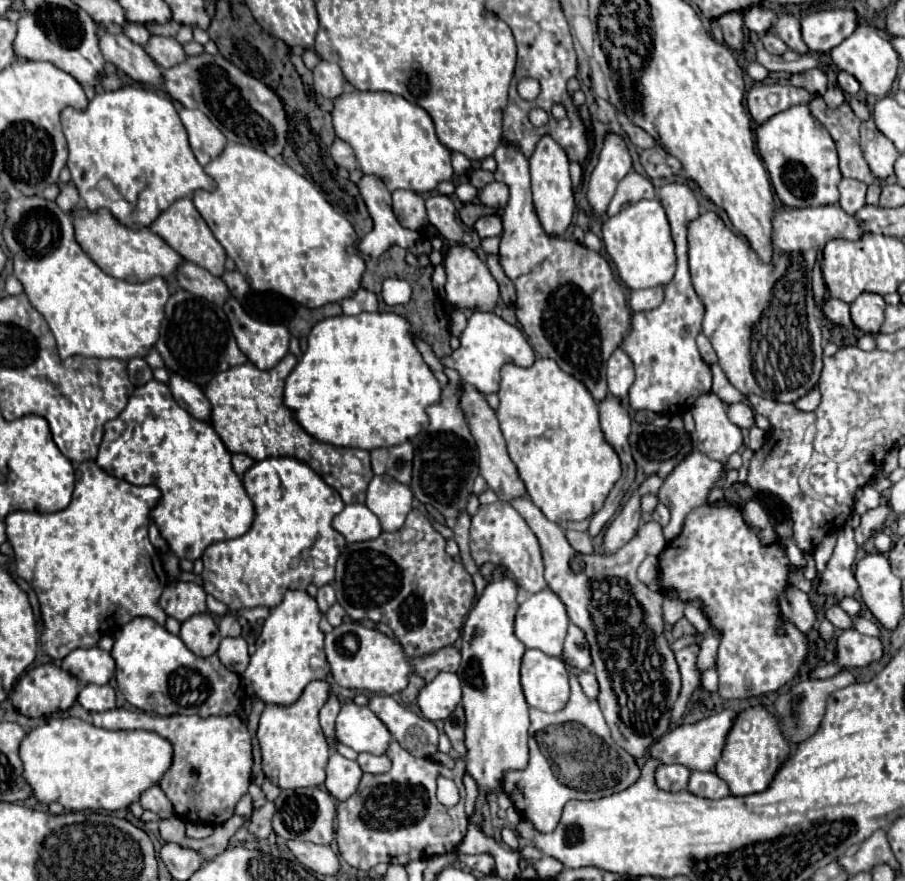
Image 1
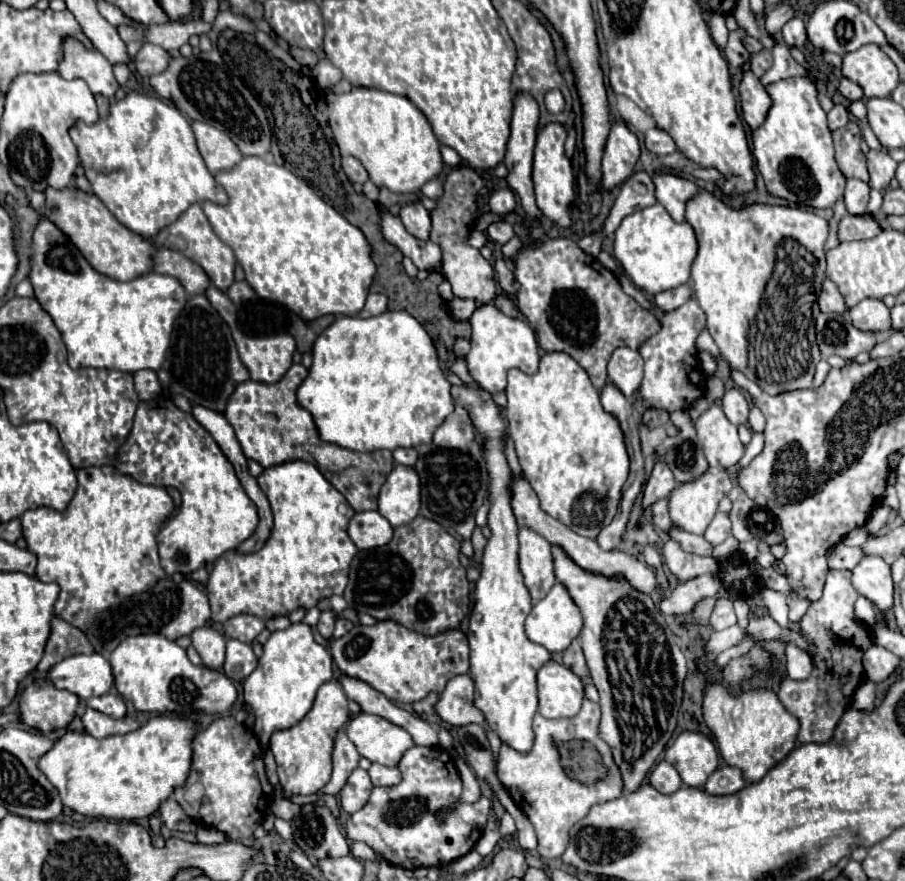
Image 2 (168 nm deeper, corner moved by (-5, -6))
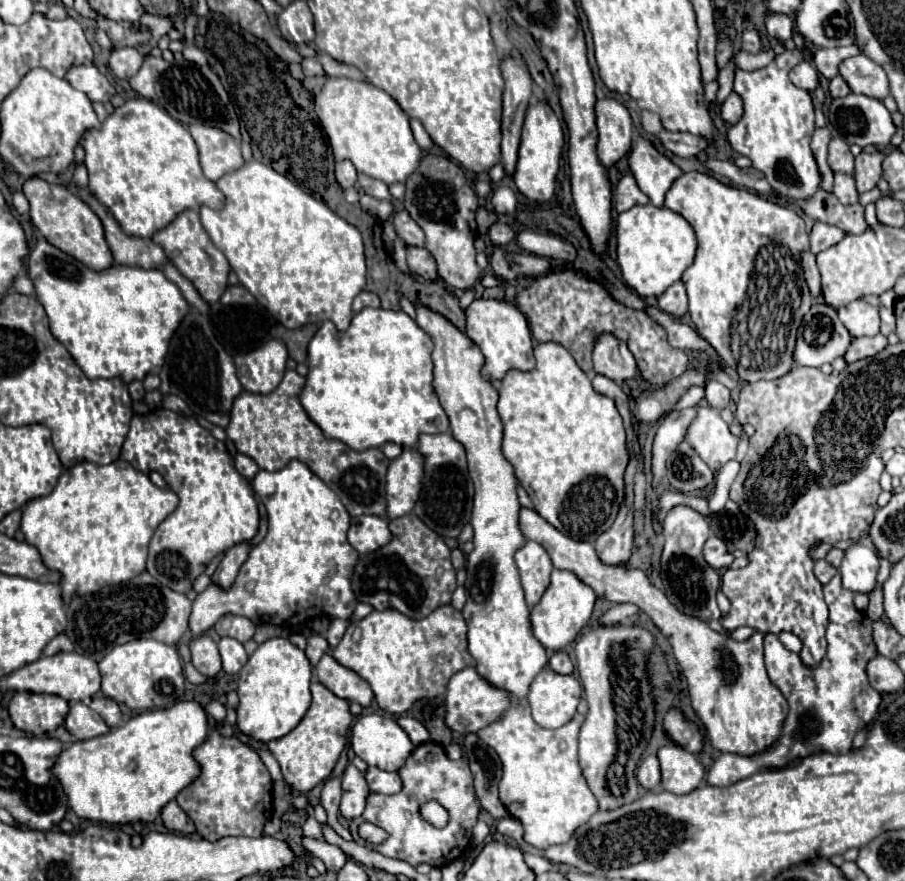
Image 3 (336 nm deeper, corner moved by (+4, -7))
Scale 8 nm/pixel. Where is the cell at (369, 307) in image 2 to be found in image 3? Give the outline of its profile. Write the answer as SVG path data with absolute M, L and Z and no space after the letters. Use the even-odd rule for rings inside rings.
M361 292L361 294L357 294L357 298L353 300L353 312L359 312L359 310L363 310L363 308L367 308L367 306L379 308L379 306L381 306L379 296L373 294L373 292Z

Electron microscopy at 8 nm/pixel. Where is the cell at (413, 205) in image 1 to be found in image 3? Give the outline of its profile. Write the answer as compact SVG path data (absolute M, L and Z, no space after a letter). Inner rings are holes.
M405 210L397 212L393 216L393 226L397 236L407 244L407 246L423 246L425 244L425 234L423 230L413 222L413 218L409 218L409 214Z

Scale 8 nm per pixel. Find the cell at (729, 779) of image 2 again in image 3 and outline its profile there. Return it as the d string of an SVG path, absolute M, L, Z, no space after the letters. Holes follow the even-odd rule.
M835 574L831 582L823 586L823 594L829 606L829 650L817 668L807 668L799 654L789 652L779 642L777 634L765 634L767 674L789 702L789 712L783 722L781 736L773 746L751 756L721 754L707 776L711 786L731 786L733 782L749 778L763 768L785 768L821 752L847 754L851 750L853 736L875 720L881 694L871 688L865 672L867 662L879 654L873 642L873 626L871 622L863 622L865 614L855 608L855 594L841 586L839 574Z

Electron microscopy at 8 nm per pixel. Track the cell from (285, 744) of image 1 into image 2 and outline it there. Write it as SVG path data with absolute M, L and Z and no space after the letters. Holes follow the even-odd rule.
M338 681L324 683L318 693L312 709L304 715L300 723L296 723L290 729L274 731L270 737L270 751L274 753L276 765L278 765L278 779L280 785L292 793L292 795L312 795L322 791L322 787L330 781L332 773L332 745L334 745L334 733L340 729L340 725L346 725L348 721L348 699L342 691L342 685Z

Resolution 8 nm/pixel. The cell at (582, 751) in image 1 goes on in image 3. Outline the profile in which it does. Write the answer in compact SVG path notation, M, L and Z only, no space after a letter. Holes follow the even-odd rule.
M519 698L517 706L513 704L501 722L489 724L477 732L503 762L503 778L499 784L501 802L509 814L523 824L525 842L539 850L569 842L575 830L597 812L597 800L585 786L577 764L577 738L583 720L581 714L575 714L571 722L557 730L541 728L533 722L527 700Z

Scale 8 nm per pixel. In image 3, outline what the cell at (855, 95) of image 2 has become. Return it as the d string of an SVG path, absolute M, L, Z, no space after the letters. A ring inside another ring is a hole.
M835 76L831 82L829 82L829 94L833 96L833 98L843 98L845 94L849 94L851 90L849 90L849 86L847 86L847 82L841 78L841 76Z

